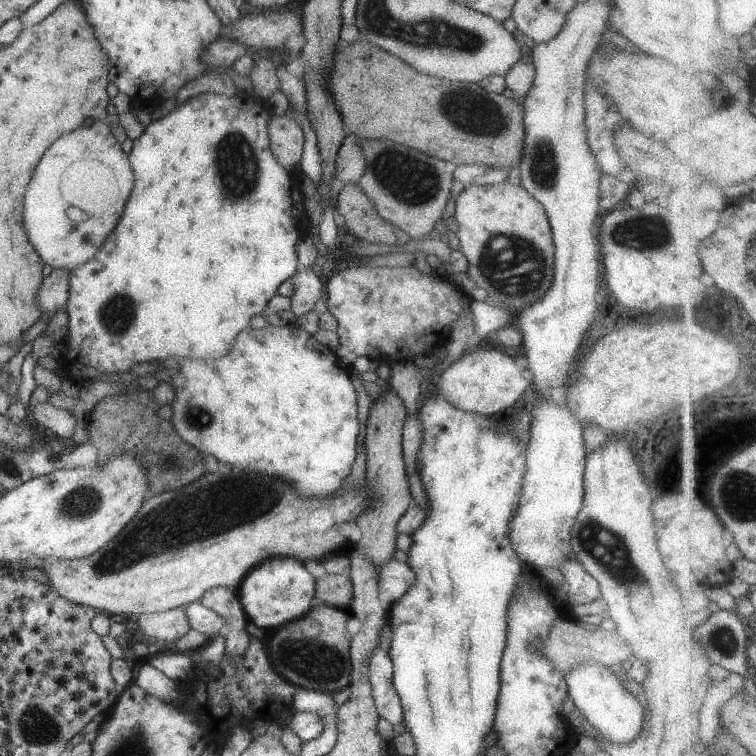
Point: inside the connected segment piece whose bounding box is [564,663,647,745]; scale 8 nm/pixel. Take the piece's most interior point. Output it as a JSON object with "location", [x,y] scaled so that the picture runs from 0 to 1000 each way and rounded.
{"location":[813,943]}

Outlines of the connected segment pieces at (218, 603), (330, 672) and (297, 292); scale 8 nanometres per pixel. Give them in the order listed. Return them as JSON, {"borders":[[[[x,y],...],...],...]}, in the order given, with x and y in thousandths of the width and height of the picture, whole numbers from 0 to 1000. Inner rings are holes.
{"borders":[[[[295,776],[280,778],[262,795],[296,820],[303,837],[303,844],[299,847],[299,865],[303,869],[320,866],[329,854],[325,828],[331,823],[320,806],[313,782]]],[[[426,799],[397,819],[376,825],[352,854],[358,881],[394,910],[437,918],[460,910],[466,890],[466,845],[458,829],[462,819],[460,808]]],[[[419,353],[394,354],[384,373],[389,377],[384,409],[386,414],[396,419],[413,411],[418,398],[426,393],[427,377]]]]}

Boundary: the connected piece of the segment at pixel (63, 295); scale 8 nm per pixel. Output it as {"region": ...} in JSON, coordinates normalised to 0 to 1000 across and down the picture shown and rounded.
{"region":[[[74,356],[57,368],[48,392],[49,407],[54,421],[66,421],[75,413],[86,410],[91,397],[91,360]]]}

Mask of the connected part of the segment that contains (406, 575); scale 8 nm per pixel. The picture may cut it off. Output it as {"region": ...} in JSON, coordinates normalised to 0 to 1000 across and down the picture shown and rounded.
{"region":[[[520,739],[503,751],[501,796],[508,812],[516,812],[520,800],[532,792],[548,770],[549,759],[538,745]]]}

